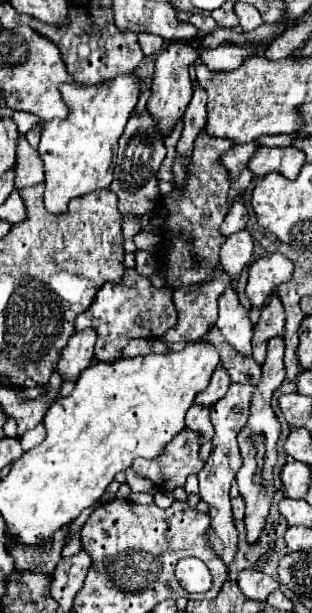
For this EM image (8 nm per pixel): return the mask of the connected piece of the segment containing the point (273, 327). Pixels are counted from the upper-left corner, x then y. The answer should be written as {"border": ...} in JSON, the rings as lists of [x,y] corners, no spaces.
{"border":[[[273,295],[271,301],[261,309],[259,323],[255,325],[253,357],[257,365],[263,365],[265,361],[267,341],[273,337],[283,337],[283,331],[285,331],[285,309],[281,307],[281,301],[277,299],[277,295]]]}

